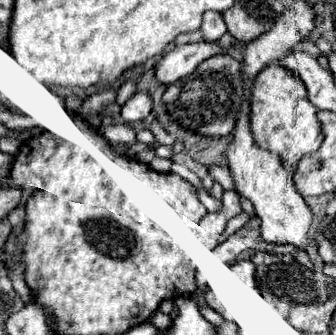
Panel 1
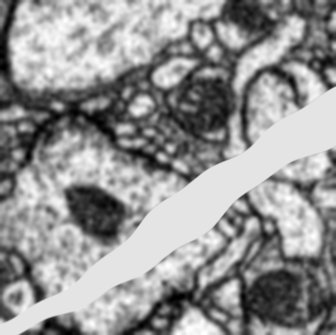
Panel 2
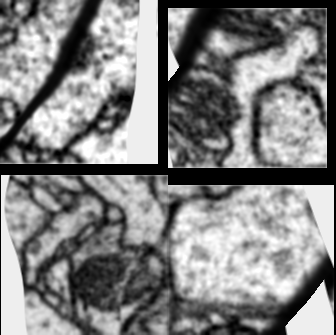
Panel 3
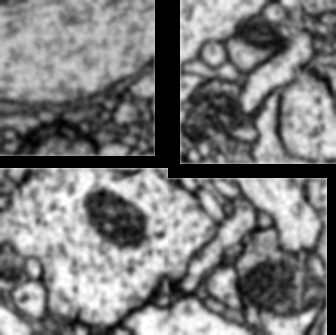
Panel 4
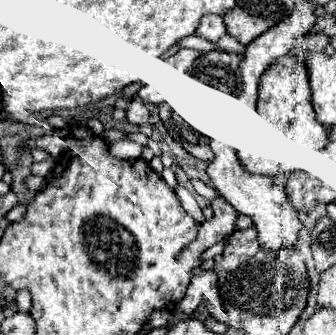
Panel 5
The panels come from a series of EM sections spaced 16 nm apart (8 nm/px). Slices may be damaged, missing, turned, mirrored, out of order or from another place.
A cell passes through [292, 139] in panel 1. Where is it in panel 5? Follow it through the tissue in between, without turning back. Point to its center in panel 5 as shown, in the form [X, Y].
[284, 121]

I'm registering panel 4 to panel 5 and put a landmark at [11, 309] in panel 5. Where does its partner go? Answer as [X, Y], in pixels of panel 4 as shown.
[20, 278]

